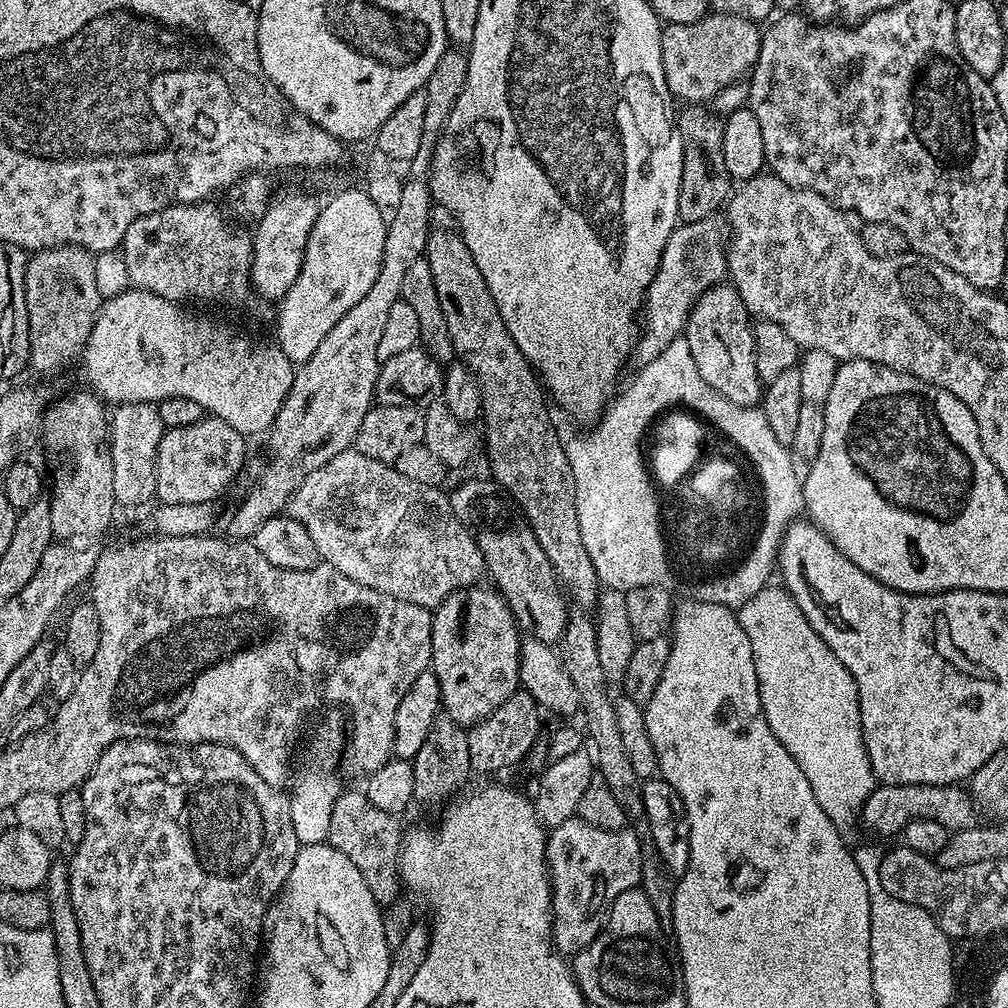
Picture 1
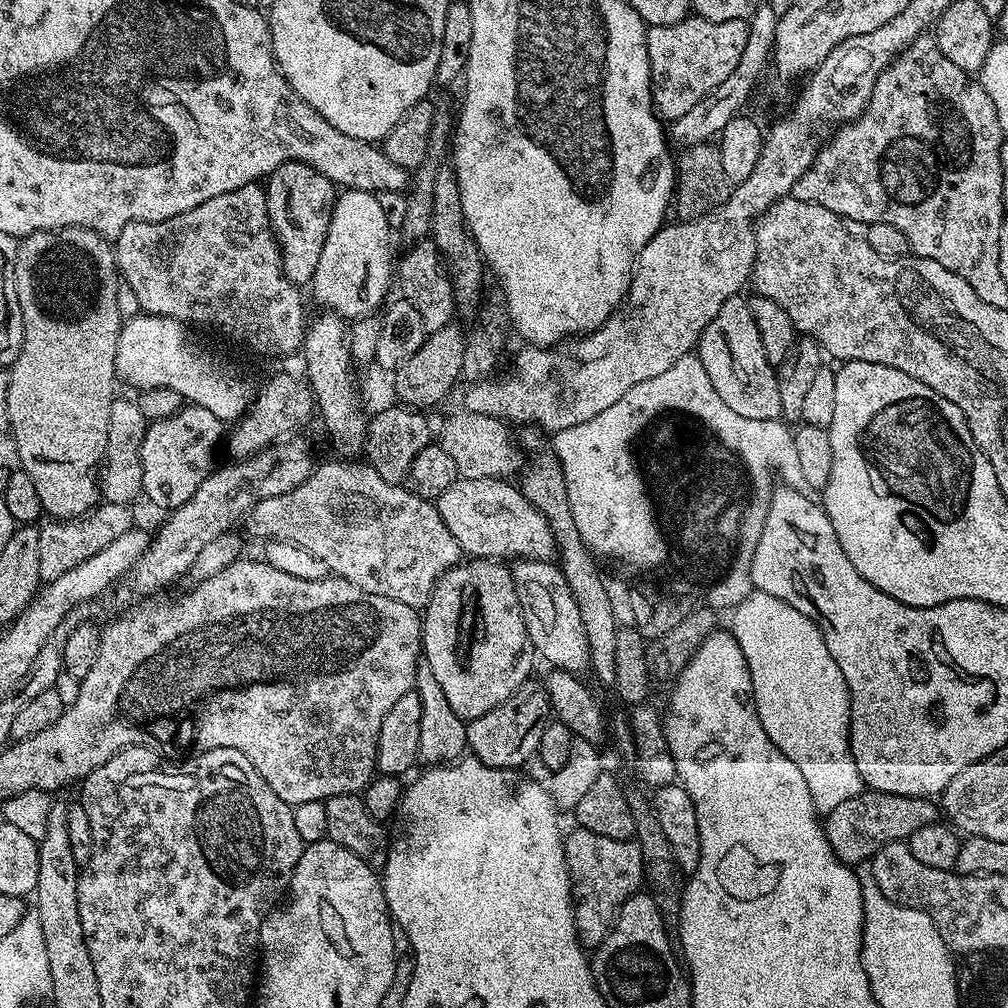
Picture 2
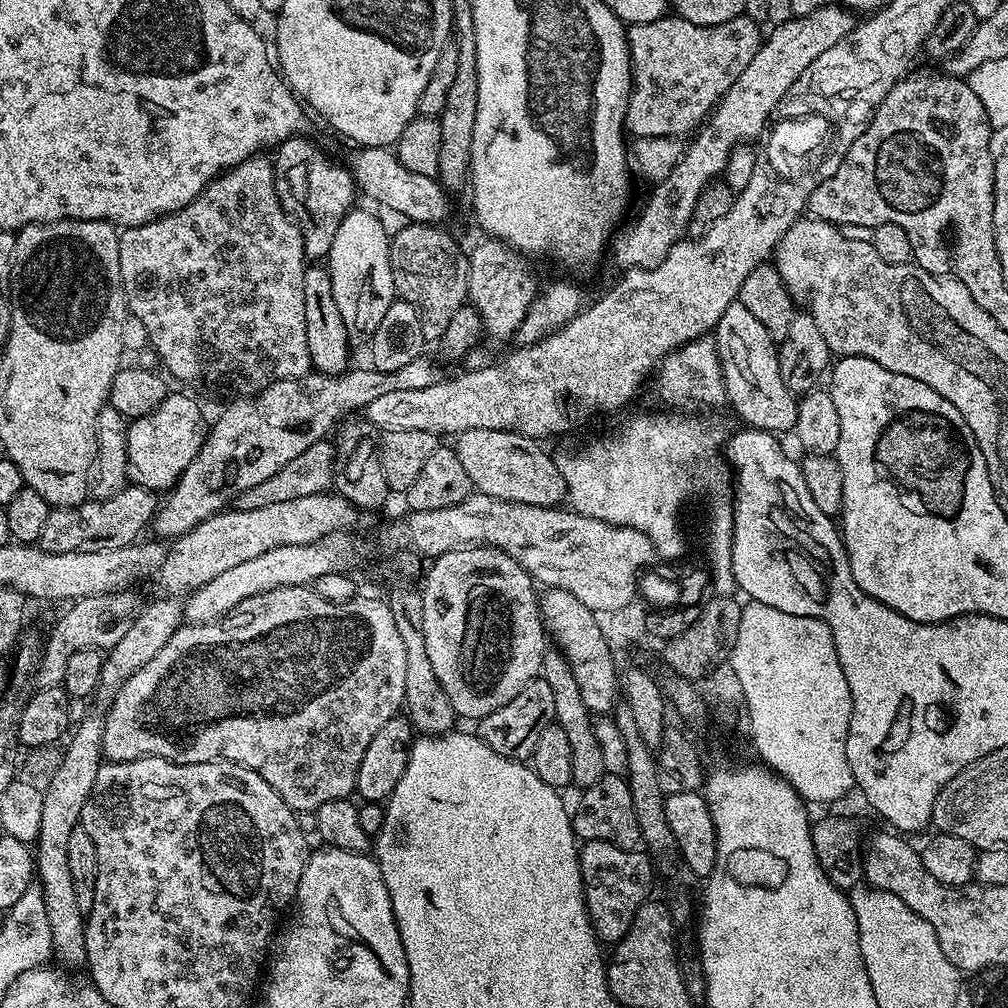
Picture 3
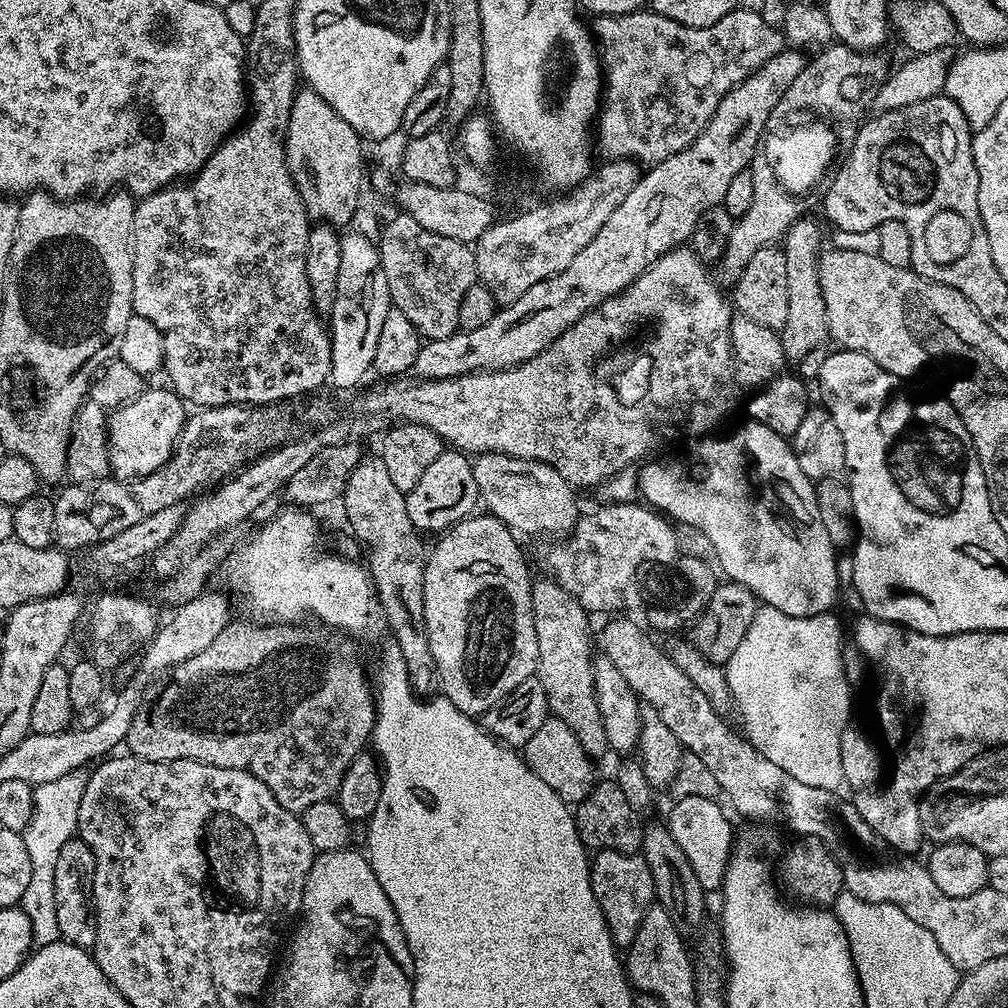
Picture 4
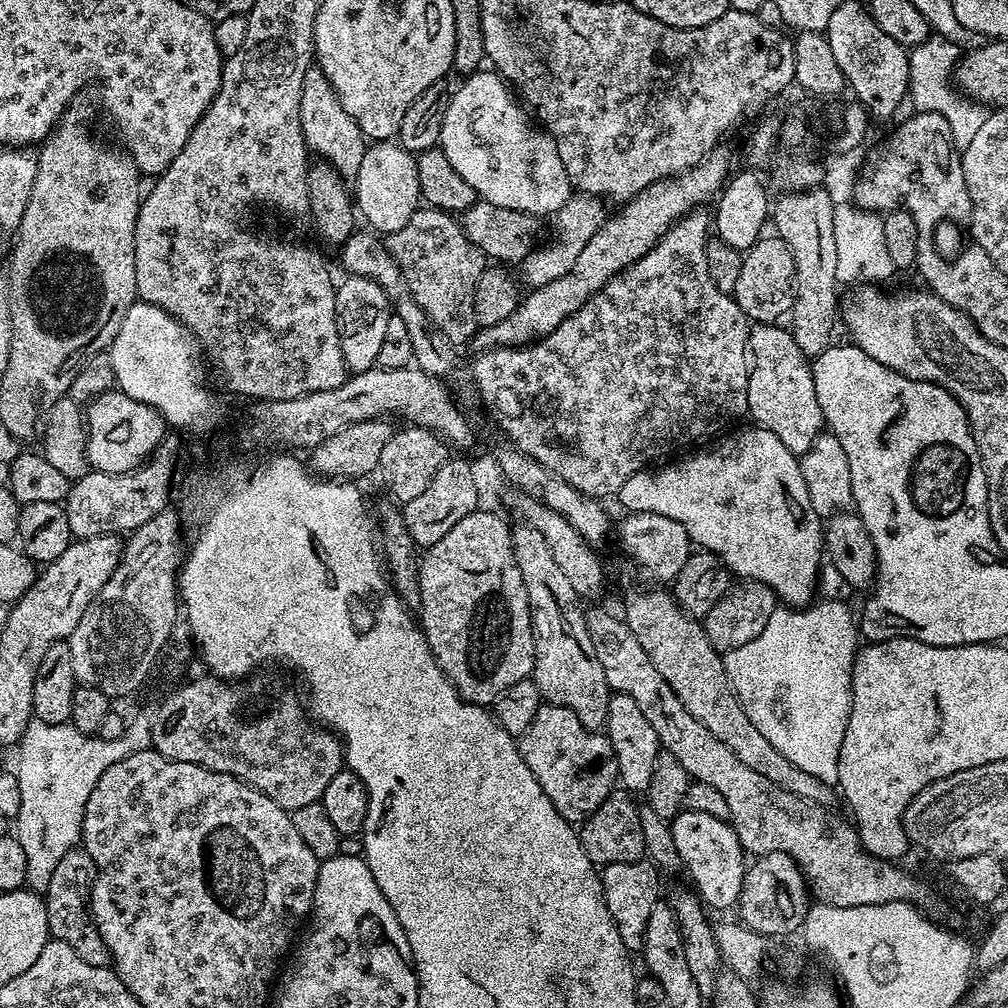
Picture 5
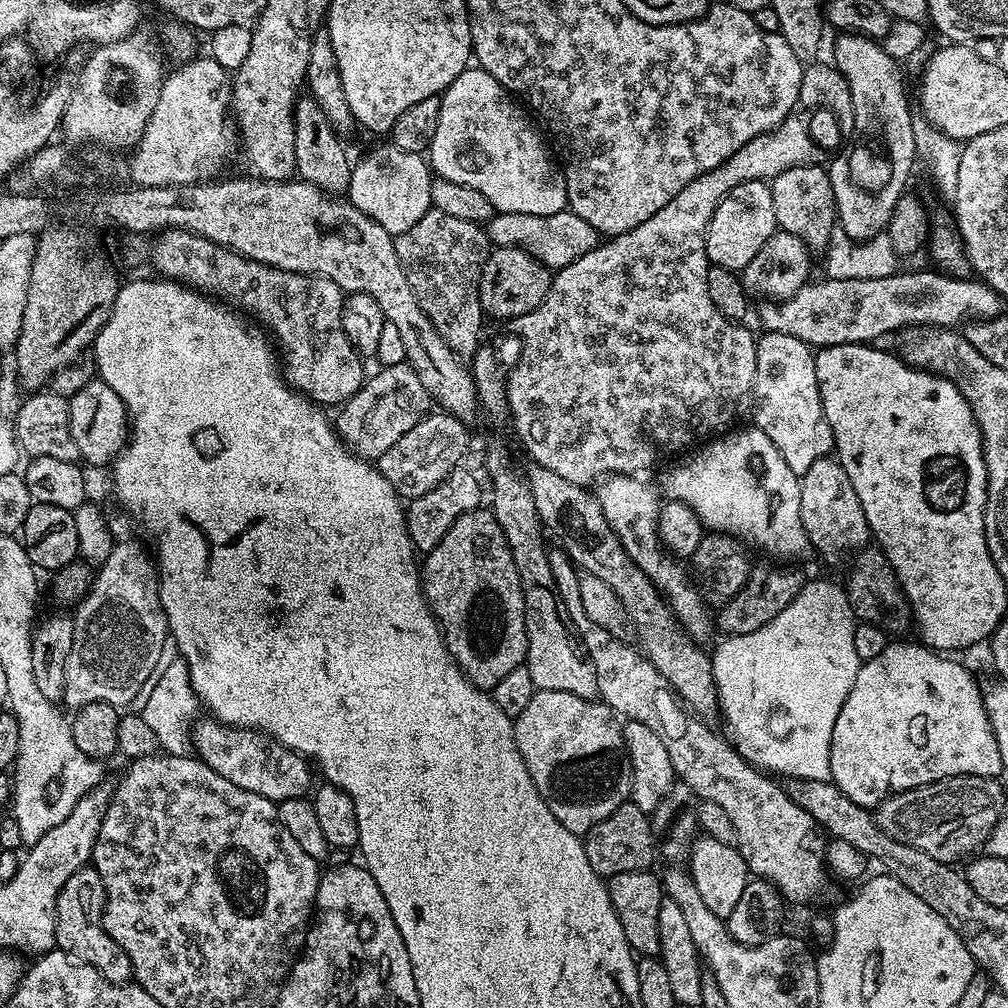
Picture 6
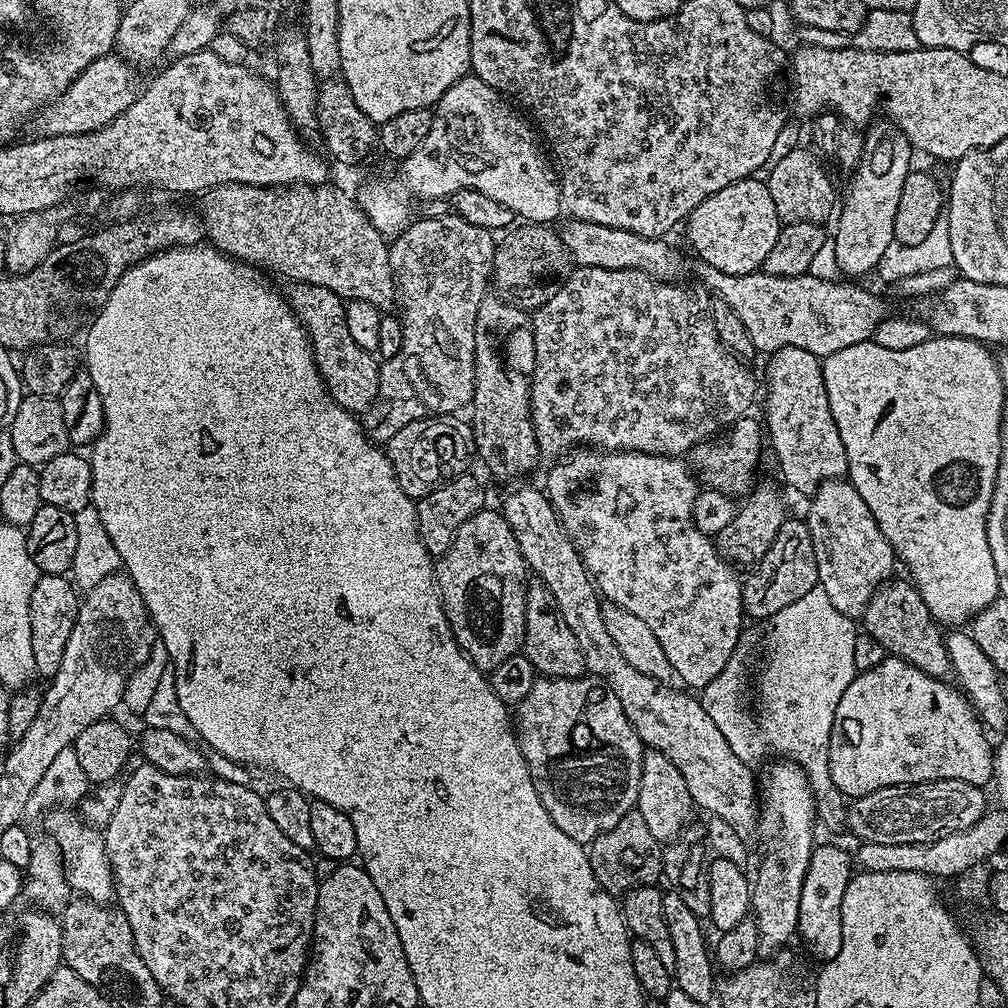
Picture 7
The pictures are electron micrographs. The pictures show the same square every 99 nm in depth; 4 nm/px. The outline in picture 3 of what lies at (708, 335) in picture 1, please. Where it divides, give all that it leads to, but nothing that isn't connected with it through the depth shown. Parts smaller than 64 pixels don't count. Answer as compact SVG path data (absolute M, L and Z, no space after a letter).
M737 302L726 306L726 314L722 314L722 318L718 318L714 329L714 339L728 395L727 403L730 408L732 404L733 410L744 419L743 423L747 427L761 428L764 432L773 434L791 433L796 427L798 400L788 389L786 382L782 382L782 370L778 366L778 344L777 341L770 338L770 334L766 334L766 326L762 326L762 322L758 322L758 318L754 318L754 314L750 314L750 310L746 310L746 306Z

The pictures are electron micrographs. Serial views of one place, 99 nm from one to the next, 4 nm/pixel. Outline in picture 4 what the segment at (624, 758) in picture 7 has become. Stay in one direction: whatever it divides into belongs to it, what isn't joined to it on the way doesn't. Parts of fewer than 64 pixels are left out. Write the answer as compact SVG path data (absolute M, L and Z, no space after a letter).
M550 718L546 722L542 722L542 726L534 734L534 738L530 738L530 742L526 742L522 749L524 761L530 766L530 770L534 770L534 774L538 774L538 778L542 778L542 782L546 782L546 786L550 786L550 790L554 790L554 794L558 794L558 798L562 798L565 804L575 806L583 802L587 796L592 793L592 787L598 782L596 776L596 768L593 757L586 754L586 750L582 750L582 742L578 742L578 738L574 738L574 730L570 730L570 726L566 726L566 722Z

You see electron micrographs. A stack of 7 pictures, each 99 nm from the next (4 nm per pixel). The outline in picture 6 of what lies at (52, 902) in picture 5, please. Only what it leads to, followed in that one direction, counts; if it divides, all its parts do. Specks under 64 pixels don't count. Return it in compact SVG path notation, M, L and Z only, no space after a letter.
M85 866L74 871L66 884L62 886L57 898L56 910L56 945L62 952L71 952L84 964L94 966L98 974L102 974L115 984L127 984L133 979L132 963L126 958L126 950L110 938L104 929L104 887L98 870Z

